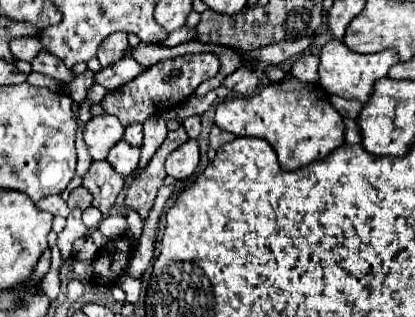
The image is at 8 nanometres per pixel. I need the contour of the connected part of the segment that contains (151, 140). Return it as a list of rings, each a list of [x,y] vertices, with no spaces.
[[[161,114],[143,122],[143,128],[145,128],[145,138],[143,138],[143,146],[141,146],[141,160],[139,160],[139,166],[133,172],[133,176],[137,176],[149,164],[149,160],[153,158],[157,148],[167,138],[167,126],[165,126],[165,120],[163,120]]]

